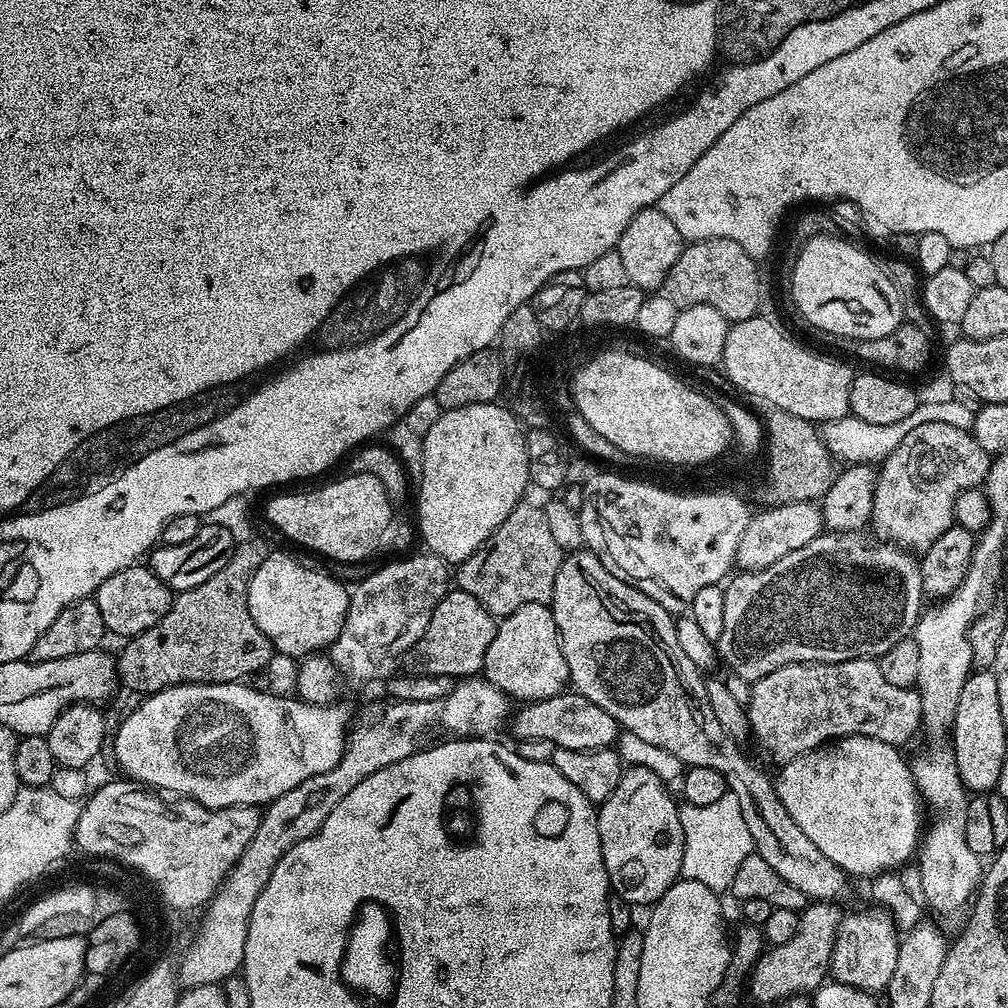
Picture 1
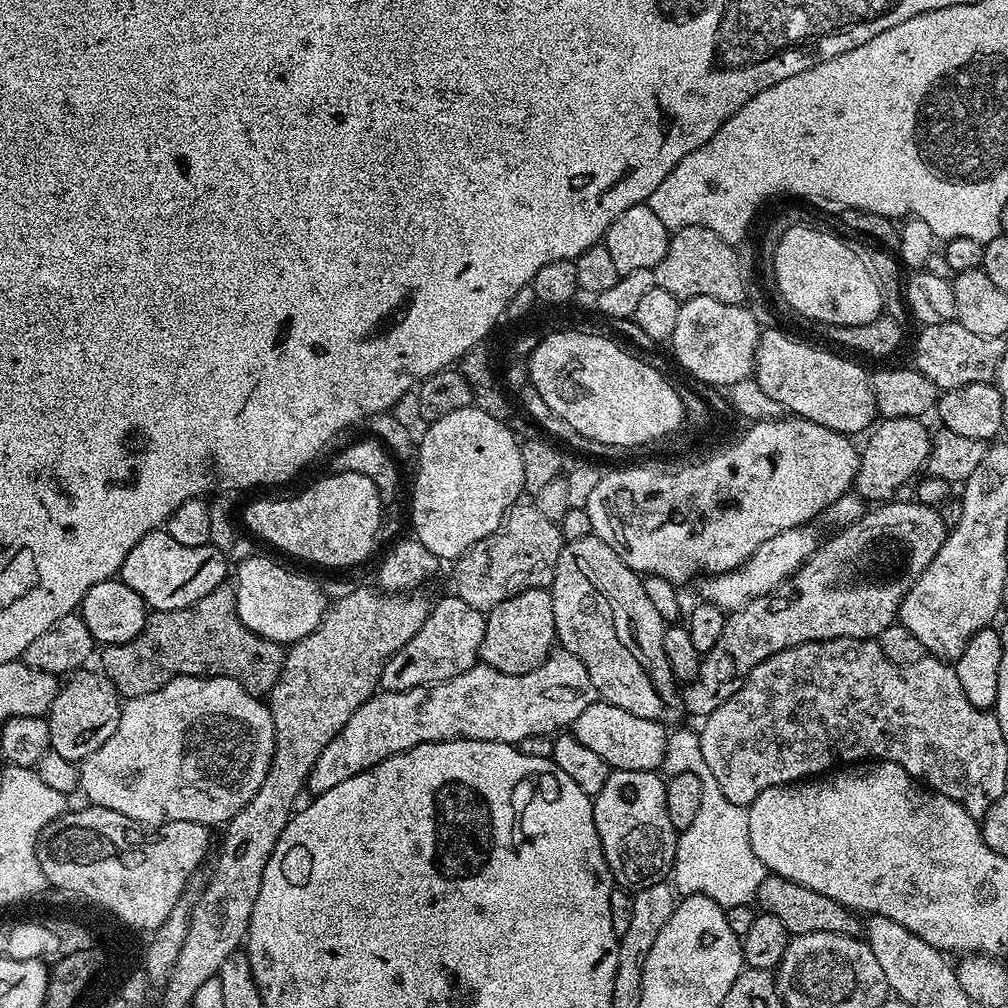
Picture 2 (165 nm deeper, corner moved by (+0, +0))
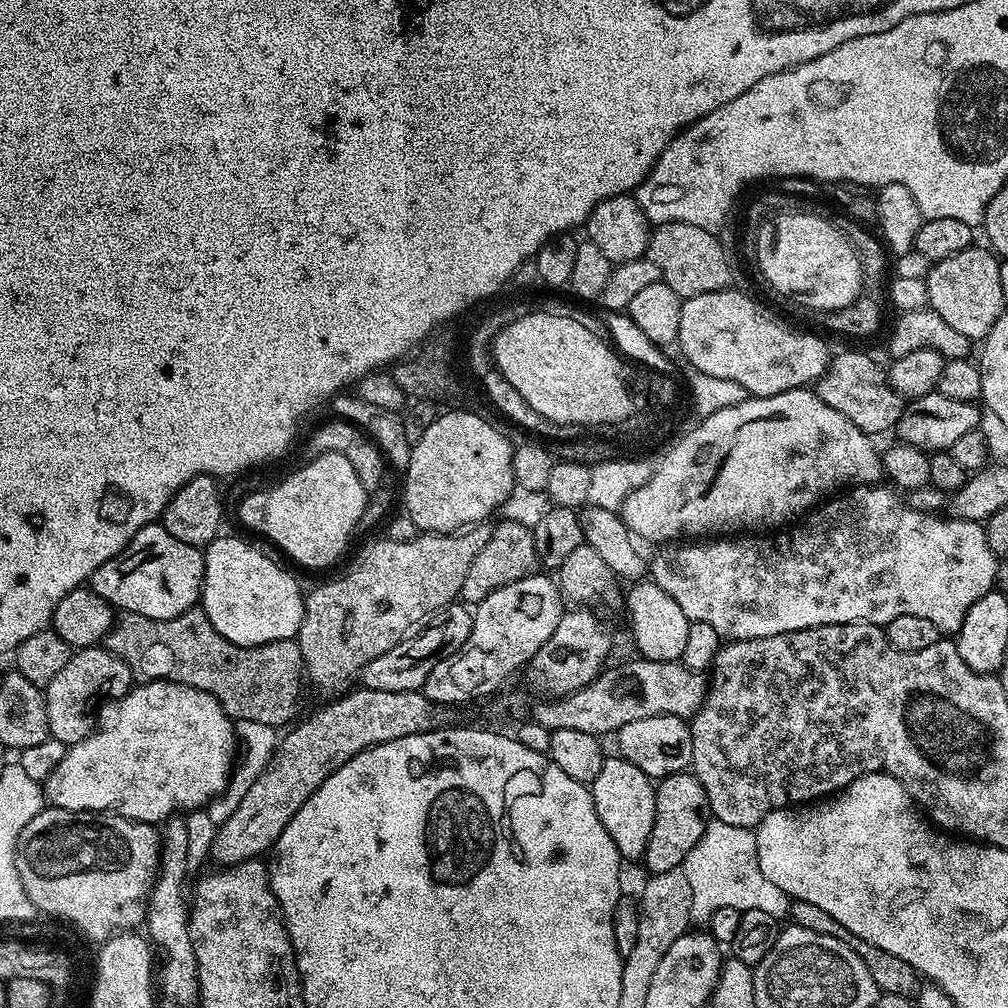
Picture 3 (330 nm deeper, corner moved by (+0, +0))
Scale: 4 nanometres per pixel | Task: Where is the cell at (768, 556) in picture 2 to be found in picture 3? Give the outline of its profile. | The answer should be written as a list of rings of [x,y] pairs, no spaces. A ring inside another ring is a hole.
[[[883,483],[878,484],[858,484],[825,499],[815,510],[809,511],[795,525],[796,529],[792,533],[788,530],[780,530],[775,534],[736,534],[731,538],[708,538],[703,542],[668,542],[650,556],[650,580],[651,583],[662,586],[674,602],[678,602],[678,607],[682,609],[682,614],[690,621],[706,622],[718,630],[722,638],[733,640],[753,640],[754,638],[770,638],[774,634],[786,634],[787,632],[797,632],[807,628],[817,628],[823,624],[878,624],[886,626],[894,618],[902,614],[915,614],[918,618],[930,618],[934,626],[942,634],[955,634],[960,631],[962,622],[966,618],[966,610],[982,598],[982,594],[993,591],[996,583],[996,565],[998,557],[990,550],[986,542],[983,523],[975,520],[953,520],[943,518],[936,514],[929,515],[924,524],[928,532],[920,536],[920,544],[924,548],[908,548],[908,516],[910,509],[903,499],[891,487]]]

